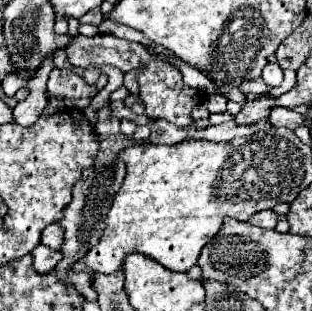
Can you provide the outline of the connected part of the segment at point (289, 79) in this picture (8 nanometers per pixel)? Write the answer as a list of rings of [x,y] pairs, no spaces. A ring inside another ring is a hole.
[[[286,70],[286,72],[284,72],[284,82],[282,82],[280,86],[272,88],[268,94],[270,94],[270,96],[280,96],[280,92],[292,90],[294,84],[296,84],[296,72],[294,72],[294,70]]]

